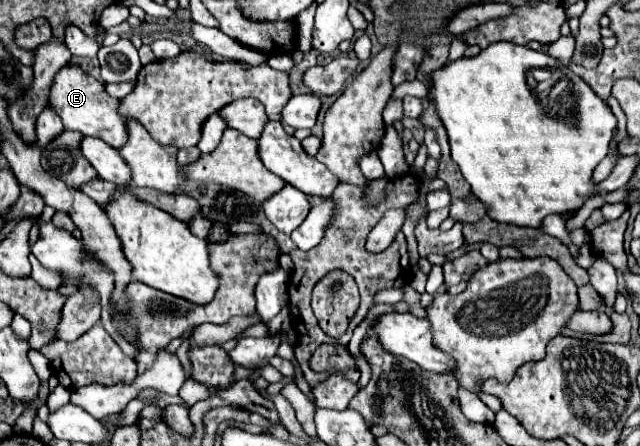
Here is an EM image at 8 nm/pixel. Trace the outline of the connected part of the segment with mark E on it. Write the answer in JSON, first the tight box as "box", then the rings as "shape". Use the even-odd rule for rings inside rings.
{"box":[50,65,128,149],"shape":[[[66,65],[64,69],[60,69],[50,89],[50,107],[60,115],[66,129],[80,131],[90,137],[98,137],[114,149],[120,149],[128,141],[126,119],[118,113],[118,103],[120,99],[110,97],[106,93],[104,83],[96,81],[94,77],[86,75],[80,67],[74,65]]]}

